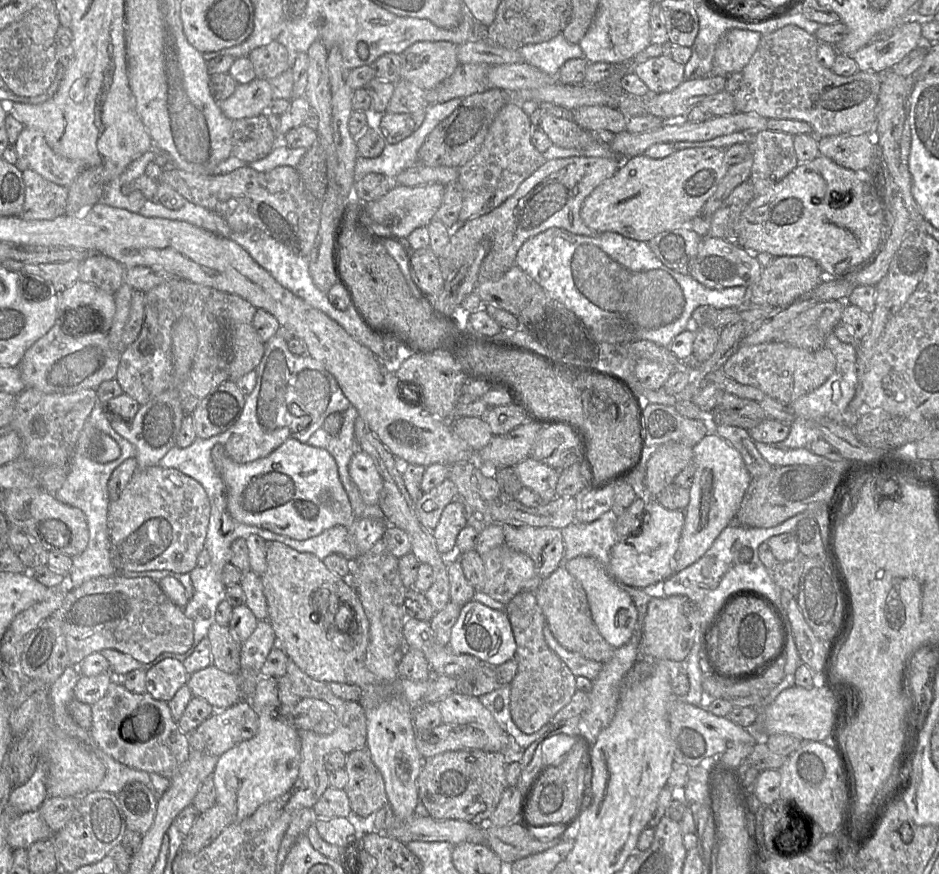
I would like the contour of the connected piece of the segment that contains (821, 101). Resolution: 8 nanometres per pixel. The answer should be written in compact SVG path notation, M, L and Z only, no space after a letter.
M787 25L767 35L760 42L742 70L742 81L733 94L735 112L755 112L767 119L792 119L807 122L816 137L839 134L863 134L874 136L876 105L882 74L857 71L851 76L839 76L832 69L822 66L817 60L817 47L820 41L814 34L796 25Z

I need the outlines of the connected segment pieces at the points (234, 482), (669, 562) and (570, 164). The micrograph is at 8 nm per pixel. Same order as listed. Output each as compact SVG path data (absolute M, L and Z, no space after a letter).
M289 438L268 456L248 463L234 461L220 444L213 447L211 456L226 486L228 512L240 523L296 540L306 540L336 525L350 528L356 522L347 493L340 482L336 462L326 449Z
M648 498L643 509L642 532L631 535L616 543L610 552L608 573L614 581L644 590L658 588L674 574L674 554L685 521L684 511L669 510L659 504L656 498Z
M580 156L546 161L500 206L488 214L459 223L451 230L449 244L443 256L439 258L444 279L447 280L456 274L471 258L472 251L483 239L489 239L491 247L481 263L478 283L501 278L515 265L517 252L523 243L549 228L563 228L582 236L597 234L582 221L581 205L597 186L616 173L622 160L618 157Z

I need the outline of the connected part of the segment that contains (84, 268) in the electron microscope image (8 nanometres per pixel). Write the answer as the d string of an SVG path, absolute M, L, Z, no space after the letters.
M90 254L80 263L79 280L112 295L124 282L125 268L103 254Z

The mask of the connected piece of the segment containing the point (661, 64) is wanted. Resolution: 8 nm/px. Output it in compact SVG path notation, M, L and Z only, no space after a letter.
M668 53L633 65L632 72L643 81L651 94L670 92L684 81L684 65L674 61Z

